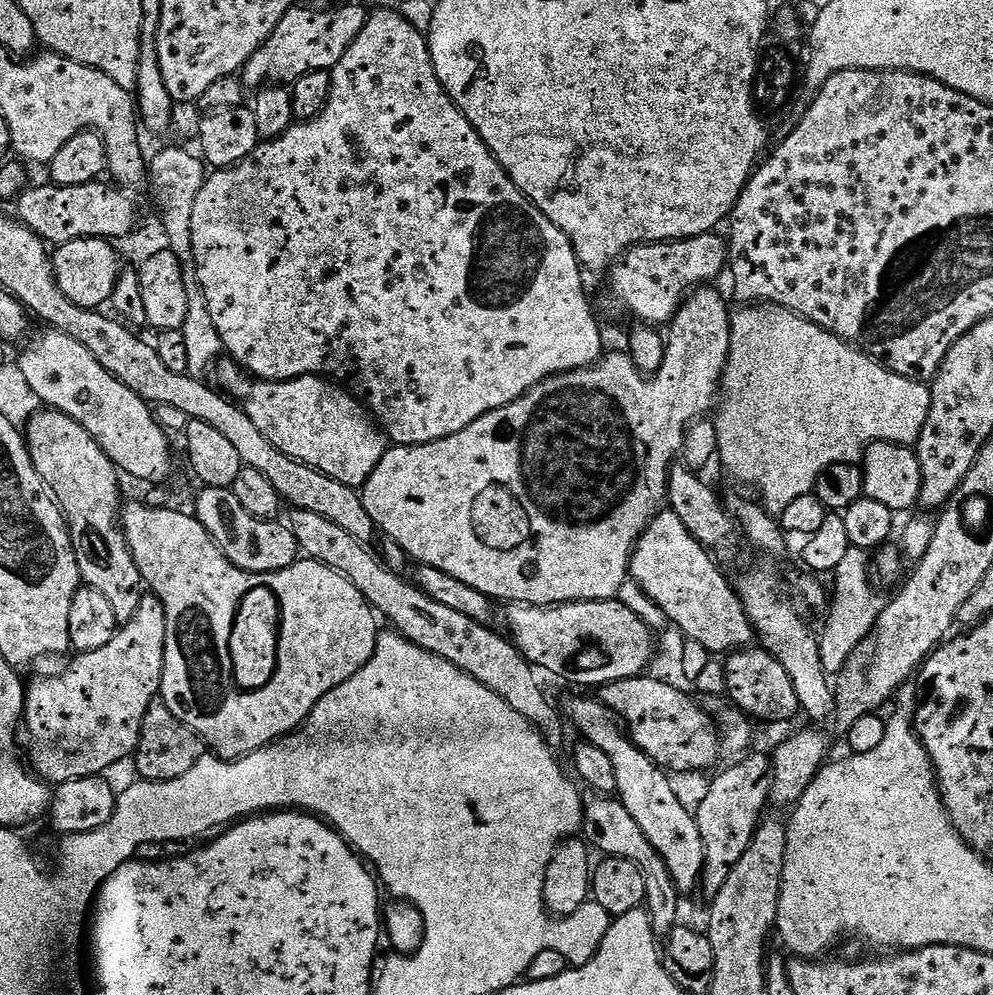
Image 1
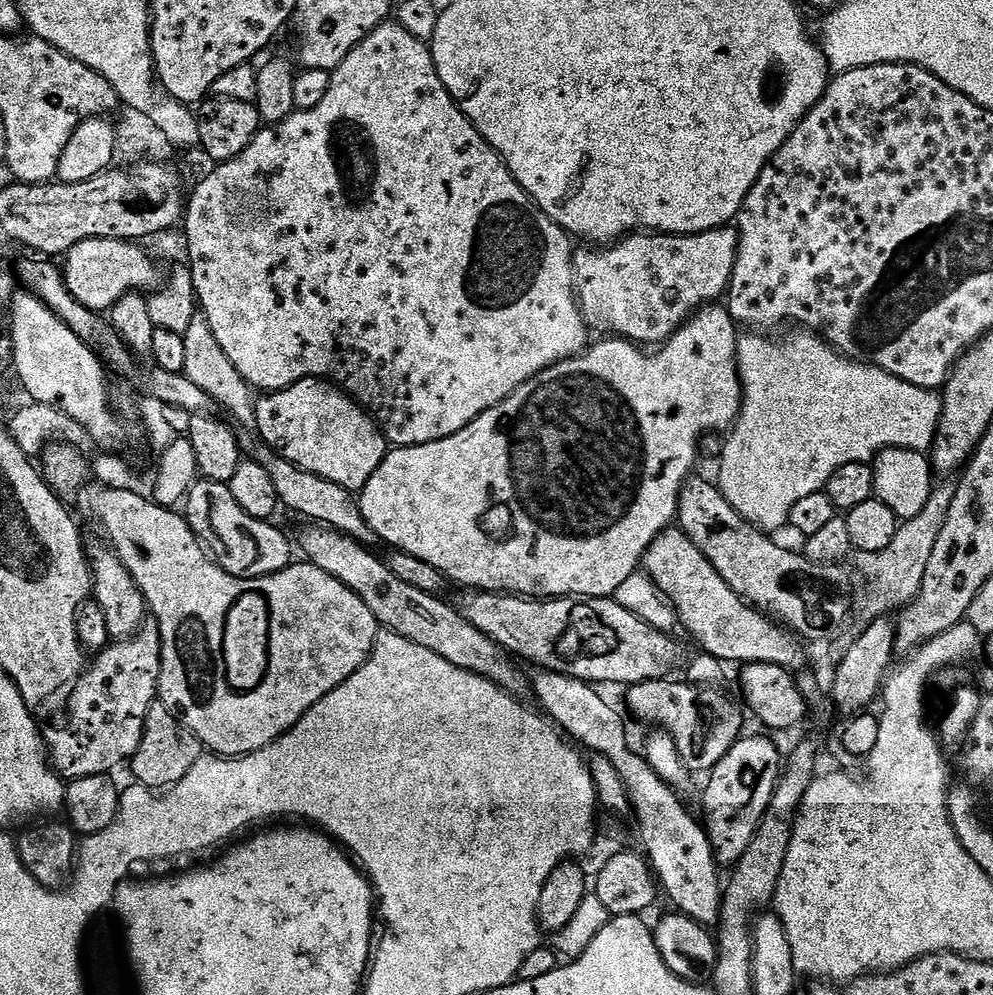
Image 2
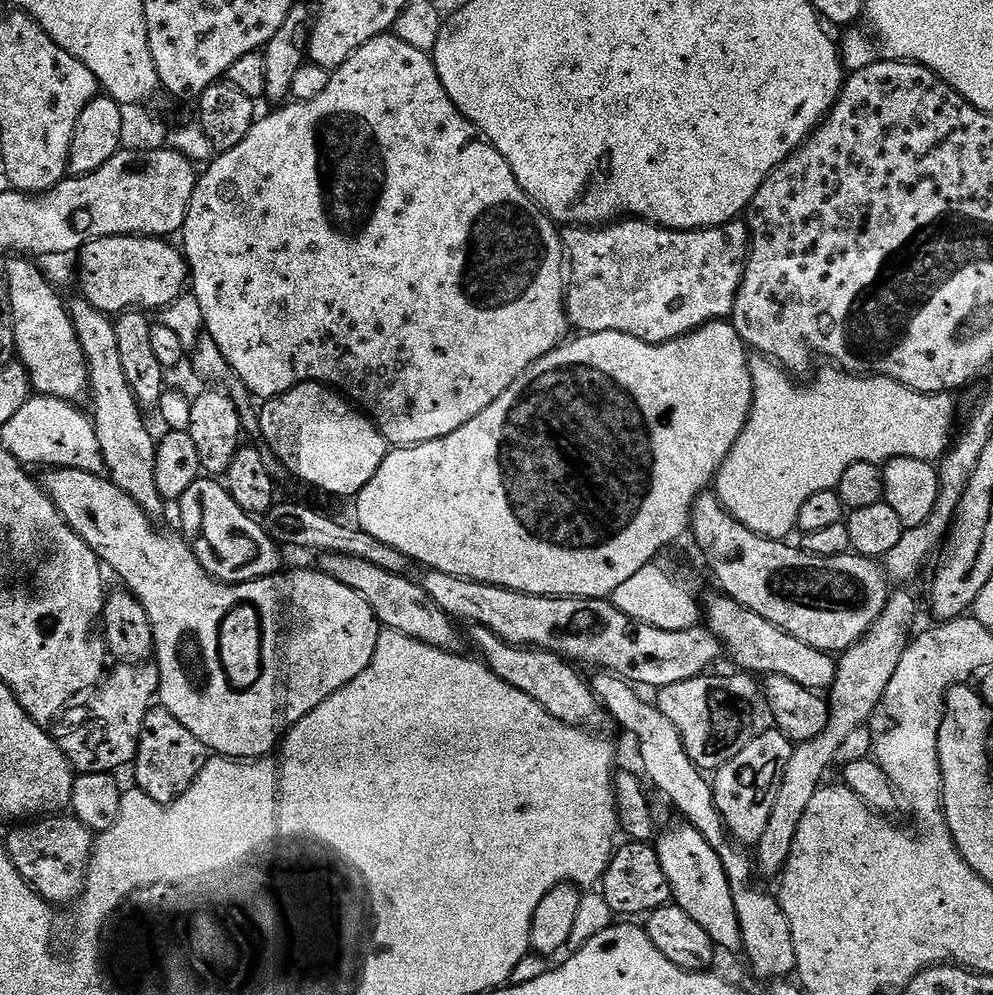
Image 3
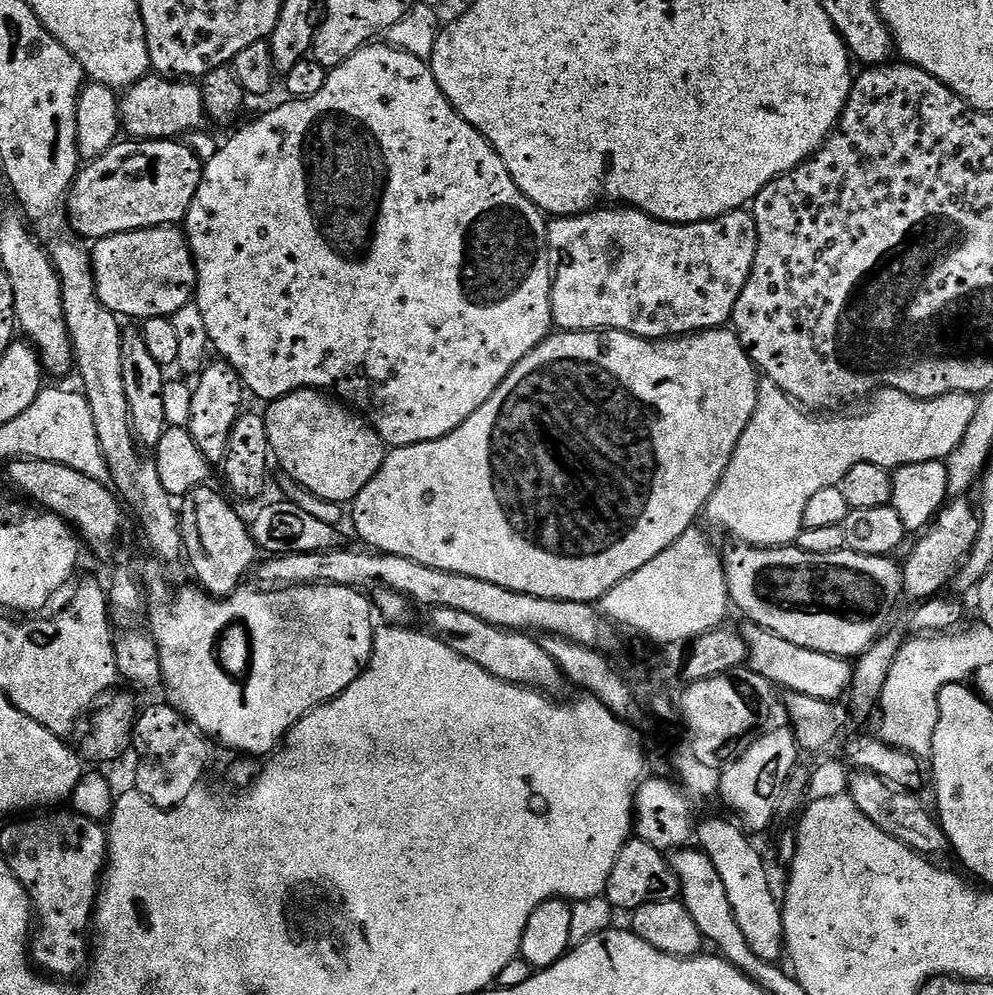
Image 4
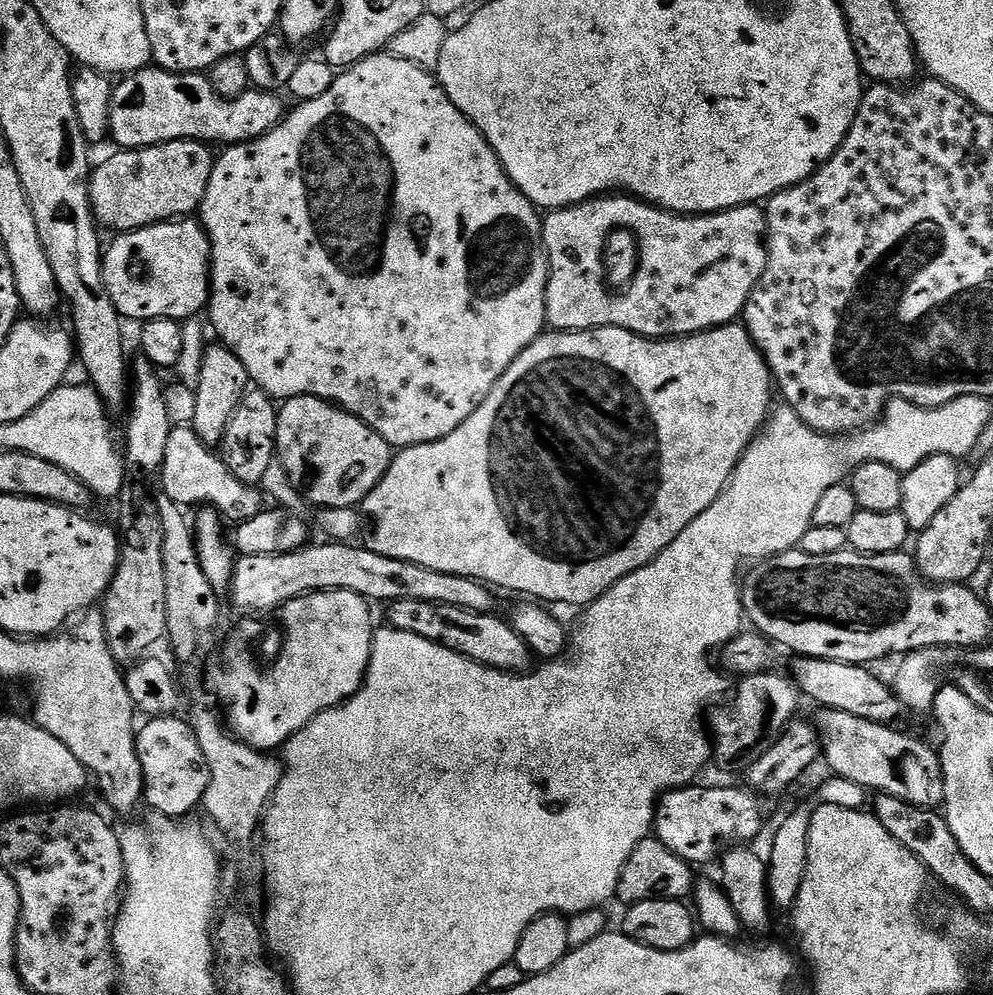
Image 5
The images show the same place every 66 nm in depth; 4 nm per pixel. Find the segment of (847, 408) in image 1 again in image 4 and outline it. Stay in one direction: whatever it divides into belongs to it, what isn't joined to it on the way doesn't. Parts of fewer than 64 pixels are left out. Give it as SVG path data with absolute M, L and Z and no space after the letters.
M760 380L760 397L754 414L738 442L732 461L716 493L708 499L706 516L720 528L725 528L737 541L758 548L783 548L791 545L804 531L802 513L810 503L810 497L826 486L839 486L842 478L855 464L870 462L895 470L907 464L945 461L962 442L970 422L974 419L977 397L971 392L942 394L938 398L918 400L902 390L881 388L872 393L872 405L861 416L844 414L809 414L792 400L774 382Z

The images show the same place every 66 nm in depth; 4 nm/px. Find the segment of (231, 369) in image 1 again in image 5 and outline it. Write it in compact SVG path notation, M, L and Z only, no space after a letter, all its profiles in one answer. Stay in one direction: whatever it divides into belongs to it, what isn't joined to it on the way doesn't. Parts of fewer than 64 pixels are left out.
M295 396L283 401L276 414L276 455L288 480L316 508L356 508L378 486L392 464L394 449L366 422L331 400Z

